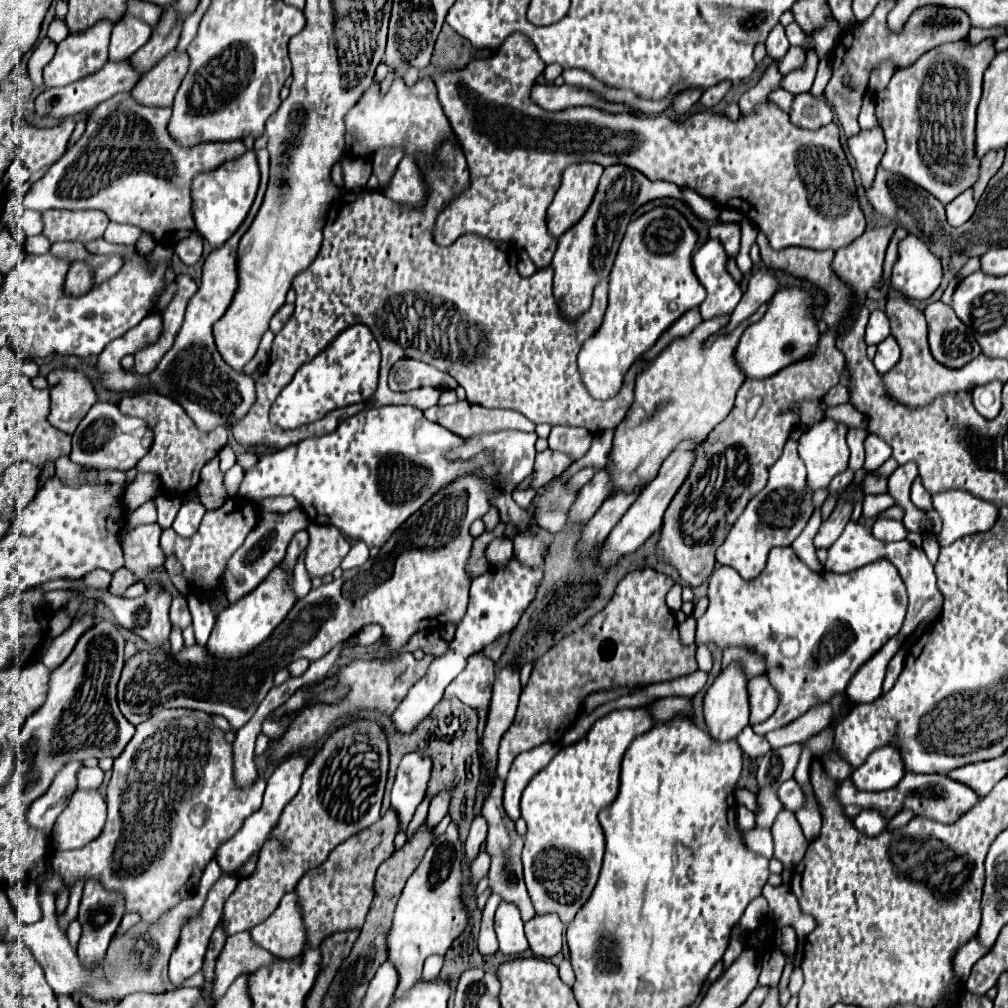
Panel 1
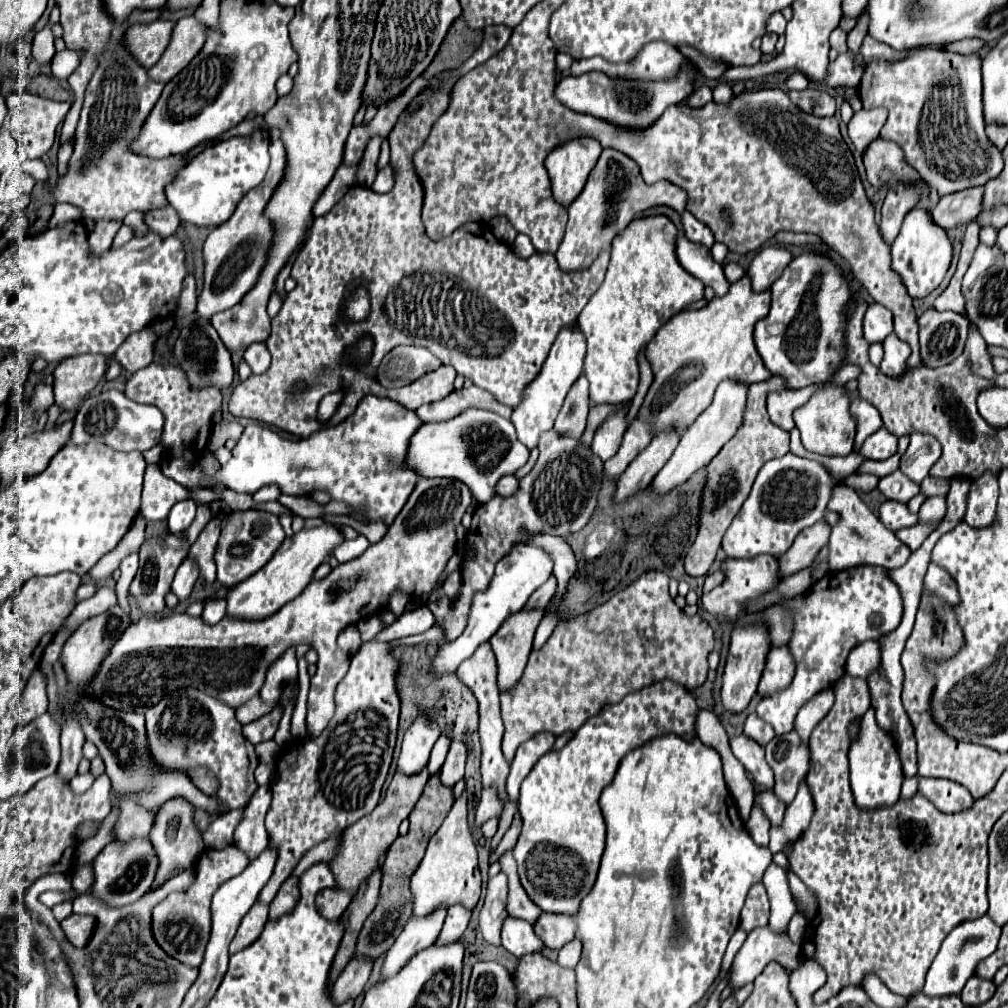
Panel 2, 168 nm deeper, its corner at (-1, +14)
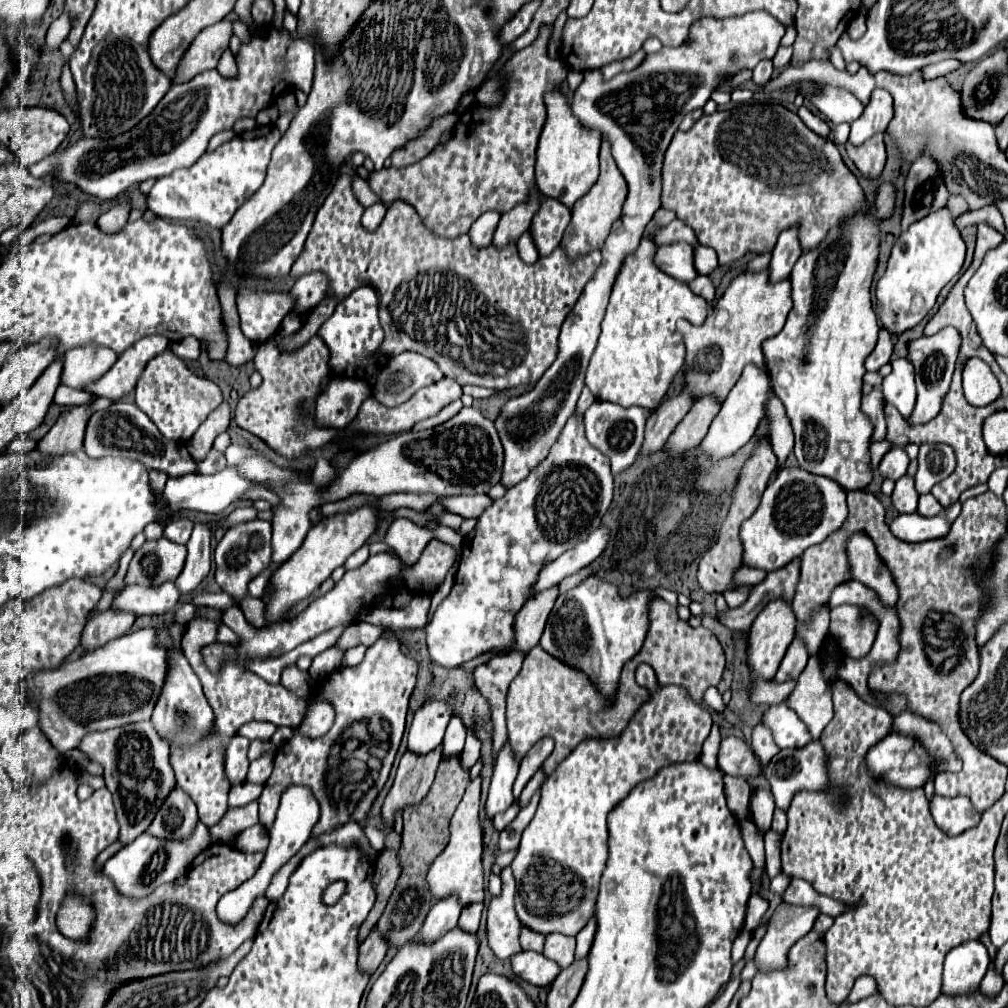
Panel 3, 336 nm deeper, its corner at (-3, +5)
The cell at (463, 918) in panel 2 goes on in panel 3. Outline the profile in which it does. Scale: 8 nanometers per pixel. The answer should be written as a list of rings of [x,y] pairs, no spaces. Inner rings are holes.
[[[483,902],[465,906],[463,912],[461,912],[461,918],[459,918],[459,928],[475,934],[477,928],[479,928],[479,922],[481,922],[481,912],[483,912]]]

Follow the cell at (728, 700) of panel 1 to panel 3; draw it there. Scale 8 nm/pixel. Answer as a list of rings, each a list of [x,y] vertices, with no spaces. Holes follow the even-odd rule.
[[[771,600],[763,610],[761,614],[755,618],[753,626],[749,628],[749,642],[747,642],[747,656],[749,656],[749,664],[751,664],[751,670],[761,676],[761,678],[773,678],[789,644],[793,642],[795,638],[795,614],[791,610],[791,604],[785,602],[785,600]]]

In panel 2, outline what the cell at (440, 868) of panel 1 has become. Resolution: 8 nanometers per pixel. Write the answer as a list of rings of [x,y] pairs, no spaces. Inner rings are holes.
[[[463,793],[455,799],[449,815],[443,825],[431,837],[425,857],[419,863],[417,871],[411,875],[411,893],[413,893],[413,917],[427,917],[435,913],[441,905],[465,905],[469,911],[477,905],[481,895],[481,873],[477,867],[477,849],[473,835],[467,825],[467,795]]]

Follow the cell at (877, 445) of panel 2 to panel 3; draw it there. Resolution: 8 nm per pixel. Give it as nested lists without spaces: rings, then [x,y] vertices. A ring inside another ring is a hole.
[[[893,448],[891,452],[887,452],[887,456],[883,456],[879,464],[879,472],[883,478],[899,480],[901,476],[907,474],[907,466],[909,466],[909,456],[905,454],[905,450]]]

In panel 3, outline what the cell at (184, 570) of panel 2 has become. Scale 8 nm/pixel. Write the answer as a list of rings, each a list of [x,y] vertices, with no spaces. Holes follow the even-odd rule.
[[[195,522],[187,542],[187,560],[183,572],[175,580],[181,594],[193,592],[211,568],[211,530],[203,522]]]

